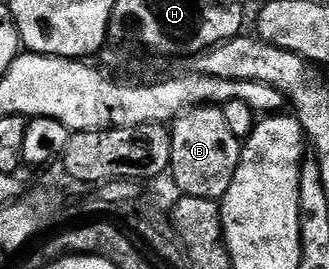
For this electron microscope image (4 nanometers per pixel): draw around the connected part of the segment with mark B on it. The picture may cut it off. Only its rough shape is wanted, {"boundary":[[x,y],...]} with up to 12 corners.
{"boundary":[[224,109],[175,121],[170,176],[185,196],[223,201],[242,141]]}

